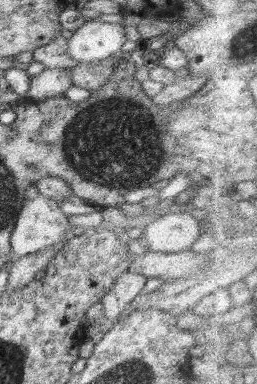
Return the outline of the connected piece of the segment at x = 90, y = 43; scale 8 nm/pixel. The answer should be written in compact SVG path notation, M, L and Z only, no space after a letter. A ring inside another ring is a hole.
M88 19L68 39L68 60L97 62L115 56L127 41L125 33L125 25L117 19Z

